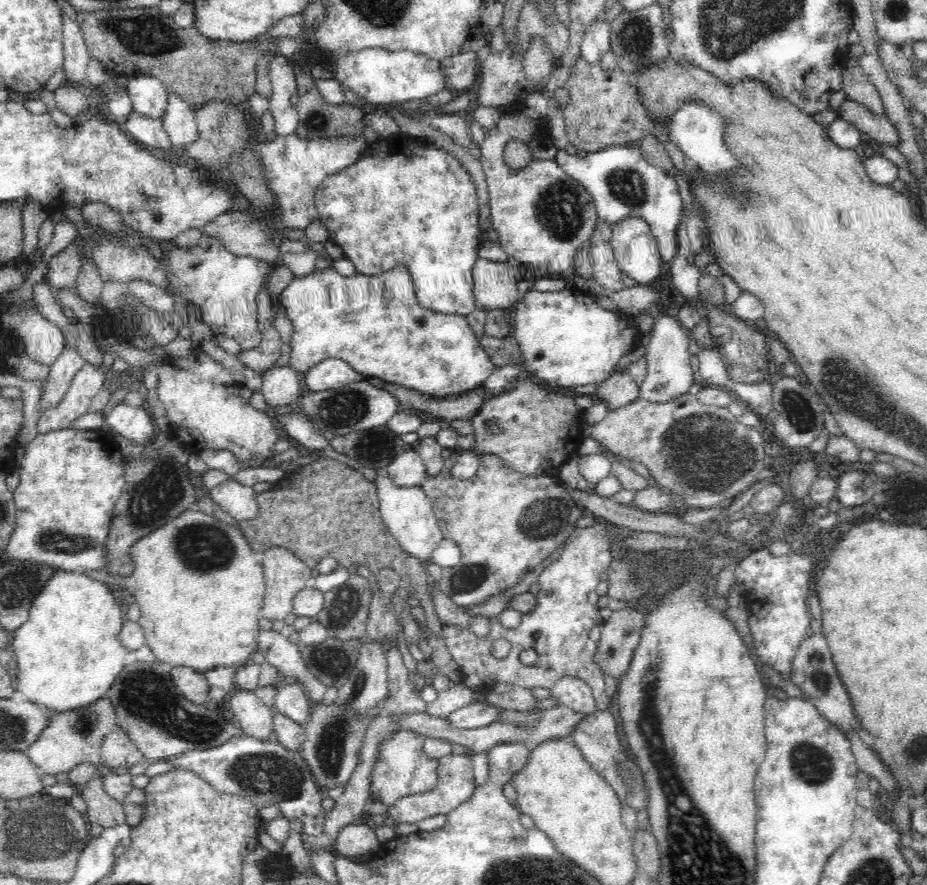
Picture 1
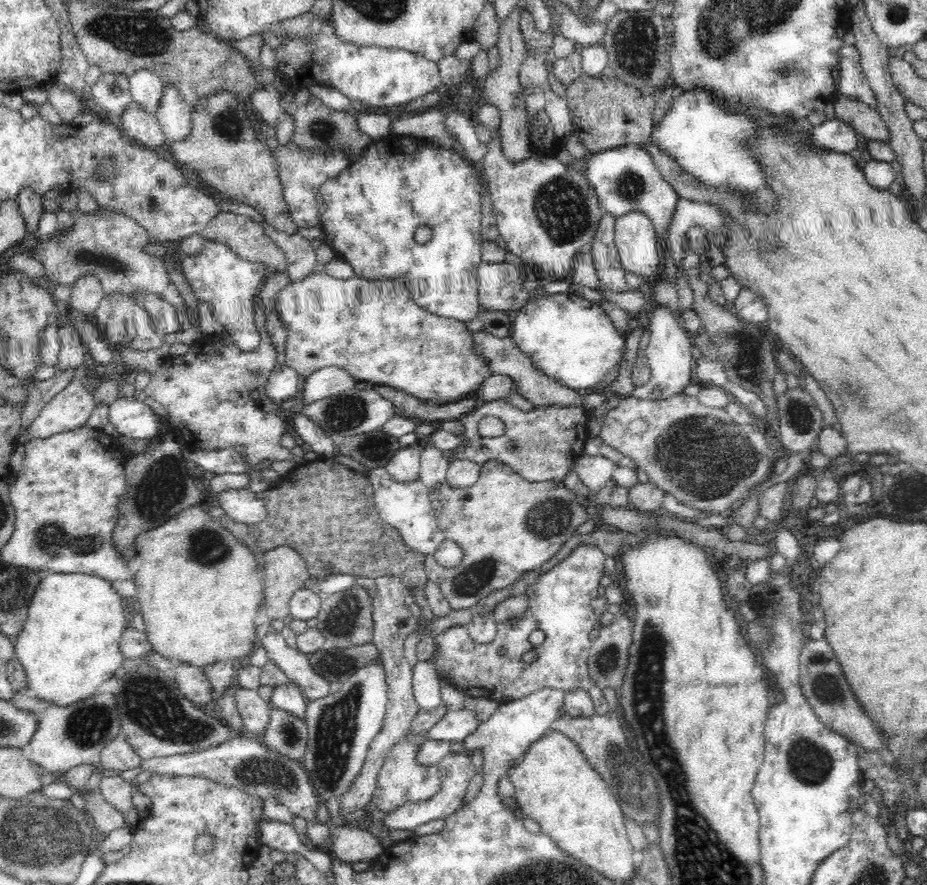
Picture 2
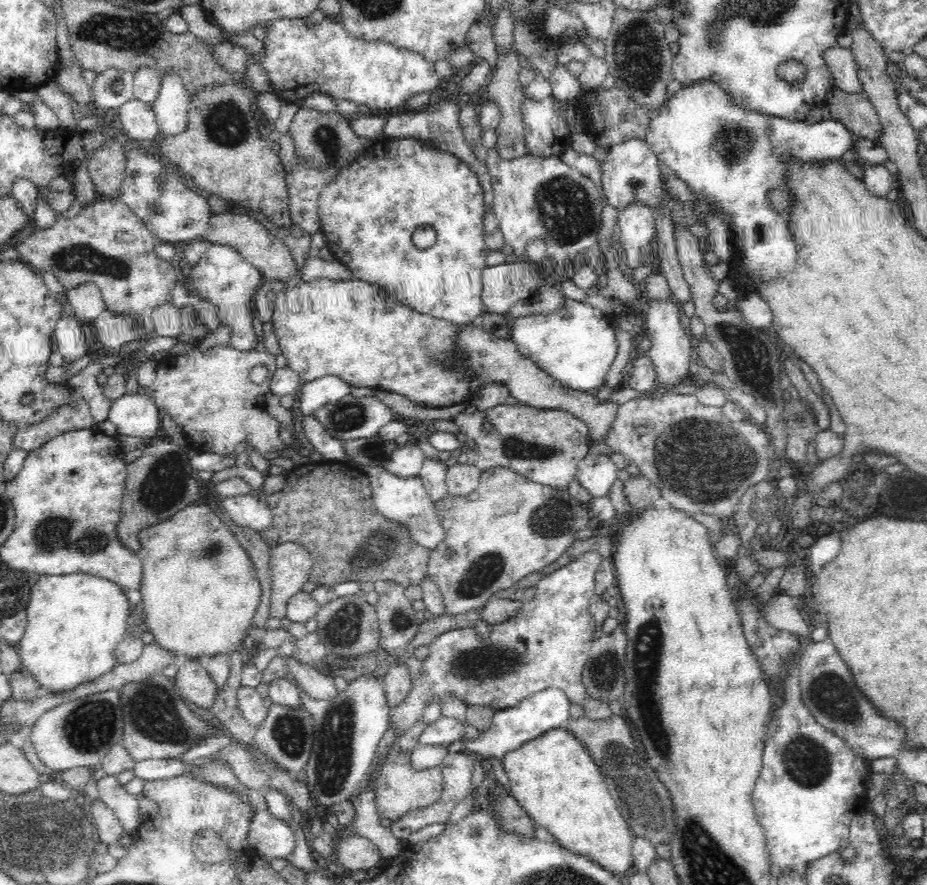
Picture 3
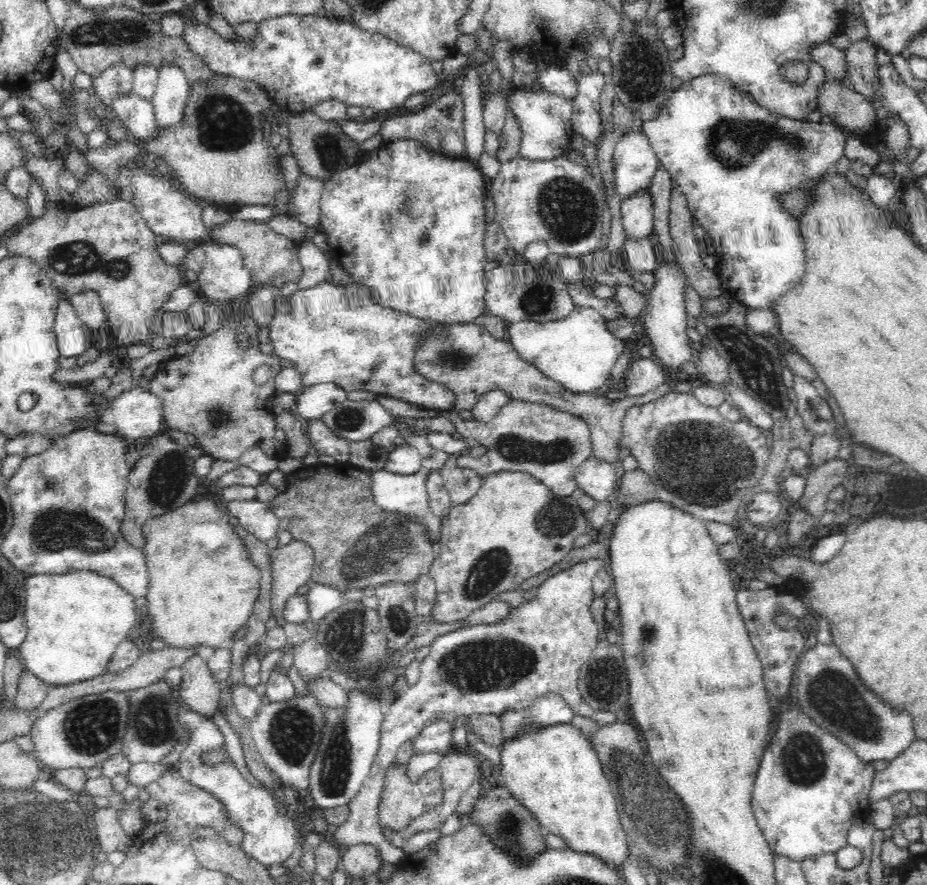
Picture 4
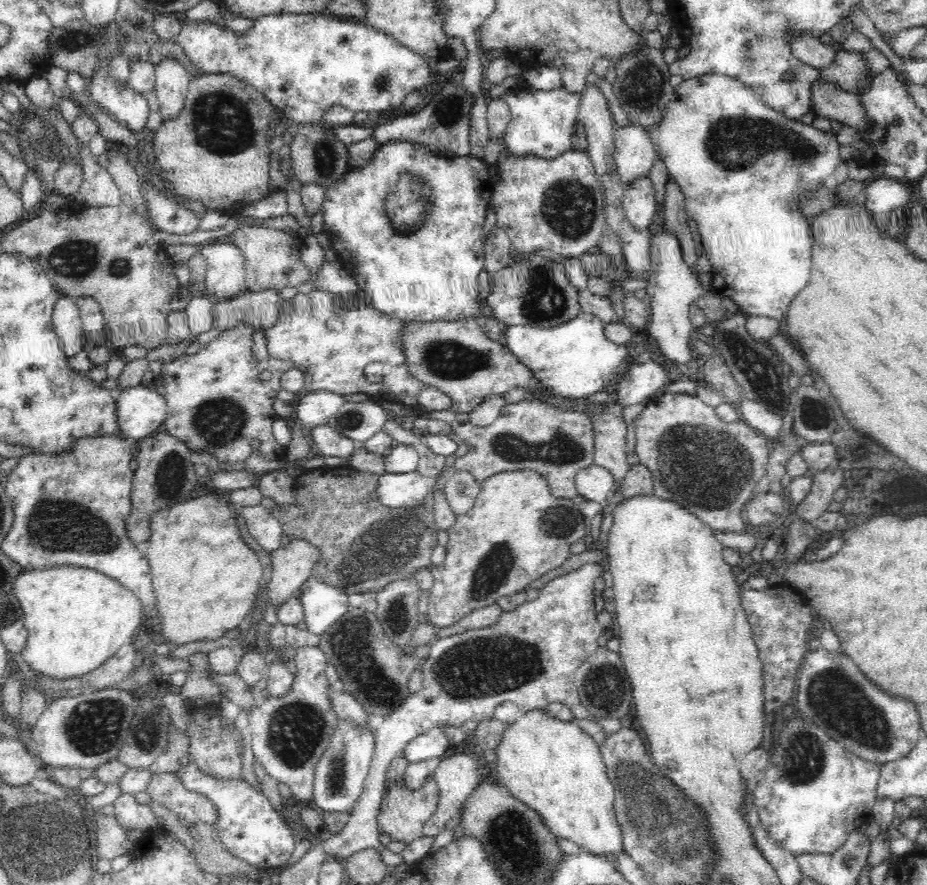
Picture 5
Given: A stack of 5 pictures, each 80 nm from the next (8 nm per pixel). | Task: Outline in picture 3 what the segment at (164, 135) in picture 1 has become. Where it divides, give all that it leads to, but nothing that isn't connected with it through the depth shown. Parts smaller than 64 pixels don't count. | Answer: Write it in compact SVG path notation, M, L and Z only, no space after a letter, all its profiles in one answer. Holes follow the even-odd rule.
M136 98L120 105L111 117L125 138L155 140L159 133L158 121L150 104Z

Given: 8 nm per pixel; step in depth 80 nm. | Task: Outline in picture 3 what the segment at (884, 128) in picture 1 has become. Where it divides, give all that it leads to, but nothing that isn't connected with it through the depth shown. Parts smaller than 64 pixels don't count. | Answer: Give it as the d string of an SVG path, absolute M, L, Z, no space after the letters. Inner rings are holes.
M836 84L829 88L823 106L830 111L831 118L841 122L853 135L878 140L883 126L867 95L847 94Z

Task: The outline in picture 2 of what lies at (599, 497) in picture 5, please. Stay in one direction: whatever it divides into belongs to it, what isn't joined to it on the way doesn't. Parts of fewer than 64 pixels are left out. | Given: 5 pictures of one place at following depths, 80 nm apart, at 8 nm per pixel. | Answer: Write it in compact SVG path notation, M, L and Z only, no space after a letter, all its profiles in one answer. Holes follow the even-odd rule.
M587 455L575 460L575 471L580 480L588 487L593 496L606 482L613 480L613 473L617 465L611 459L604 456Z

